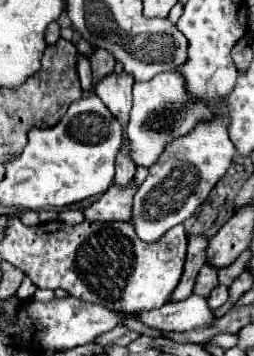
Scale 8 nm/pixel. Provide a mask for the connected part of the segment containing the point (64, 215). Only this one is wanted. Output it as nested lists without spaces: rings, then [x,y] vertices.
[[[68,209],[60,212],[58,219],[69,225],[76,225],[84,220],[84,216],[81,210]]]

